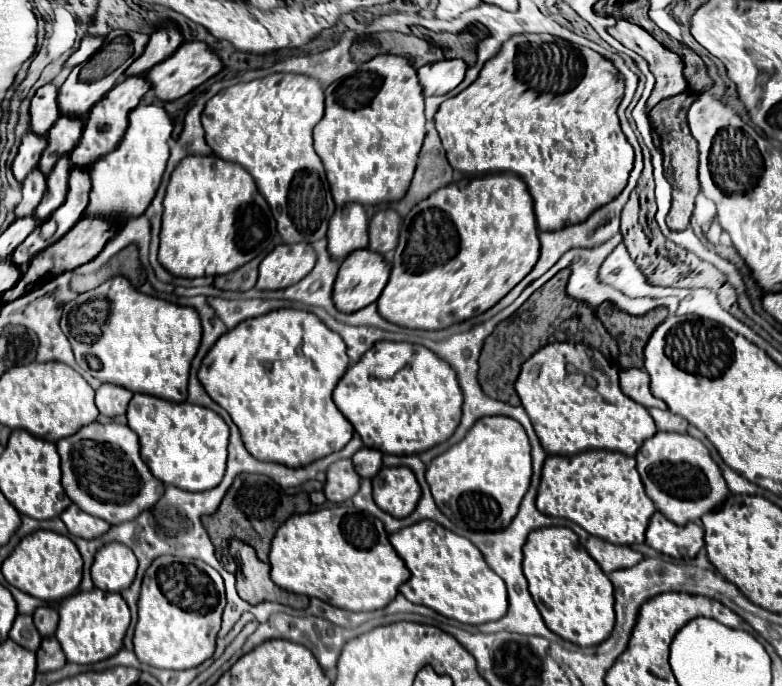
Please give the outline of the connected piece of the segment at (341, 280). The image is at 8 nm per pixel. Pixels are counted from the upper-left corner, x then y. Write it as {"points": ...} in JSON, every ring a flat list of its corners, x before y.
{"points":[[367,248,353,252,341,264,339,274,337,274,337,286,333,288,333,302,335,302,337,310,341,310,345,314,351,314,355,310,361,310,365,306,377,302,385,284,389,282,389,274,391,274,391,264,383,256,377,256]]}

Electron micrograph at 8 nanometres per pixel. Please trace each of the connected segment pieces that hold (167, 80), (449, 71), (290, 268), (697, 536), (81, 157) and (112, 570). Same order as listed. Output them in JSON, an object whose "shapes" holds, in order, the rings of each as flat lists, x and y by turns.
{"shapes":[[[183,42,175,54,171,54,167,60,151,68,145,76,153,82,153,90,159,100,177,100,185,94,189,94,193,88,201,86,215,74,219,74,223,68,221,58,205,44,205,42]],[[439,60,417,70,419,82,423,86,423,96,441,96,457,88,465,76,463,60]],[[305,242,299,244,279,244,269,252,259,264,259,290,283,290,293,286,315,266,313,248]],[[655,512,647,526,647,544,671,558,695,558,703,546,703,528,697,524,677,526]],[[143,74,129,76,121,84,117,84,101,102,97,102,87,114,81,140,77,142,77,146,71,152,71,162,75,166,91,166,93,162,97,162,97,158,103,158,105,154,109,154,127,130,127,114,141,102,143,94,147,94,149,88,151,88,151,82]],[[111,542,97,552,97,558,91,566,91,578,95,588,103,592,123,592,131,586,137,572,137,558,133,550]]]}

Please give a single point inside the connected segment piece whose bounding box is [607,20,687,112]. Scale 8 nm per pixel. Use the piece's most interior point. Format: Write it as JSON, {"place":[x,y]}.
{"place":[668,68]}

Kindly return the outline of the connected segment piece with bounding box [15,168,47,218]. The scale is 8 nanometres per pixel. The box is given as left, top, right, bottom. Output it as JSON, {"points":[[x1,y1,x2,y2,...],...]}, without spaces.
{"points":[[35,168,25,180,23,180,23,200,19,202,19,206,15,208,15,214,17,218,23,218,23,216,29,216,35,212,35,208,39,206,43,194,45,194,45,188,47,188,47,182,45,182,45,174]]}

